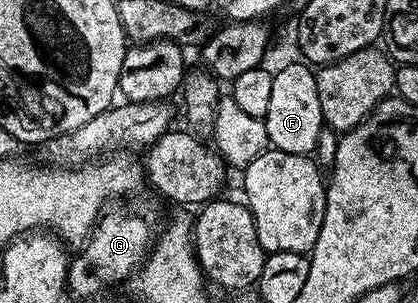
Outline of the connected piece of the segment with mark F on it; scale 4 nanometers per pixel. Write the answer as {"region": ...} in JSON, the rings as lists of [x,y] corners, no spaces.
{"region":[[[297,62],[274,71],[272,94],[265,118],[266,132],[273,150],[310,155],[323,126],[320,93],[316,93],[315,72],[305,62]]]}

